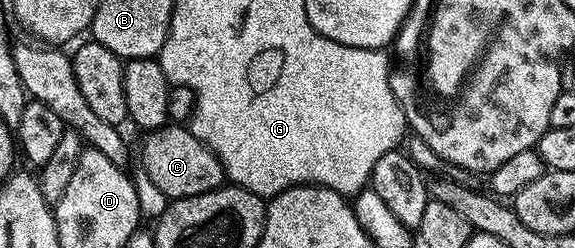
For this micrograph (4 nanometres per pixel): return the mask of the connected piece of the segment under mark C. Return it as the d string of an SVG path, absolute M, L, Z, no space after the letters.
M167 124L159 130L149 131L142 146L141 169L146 170L152 182L166 194L167 199L200 196L209 190L217 190L227 181L222 162L185 125Z

